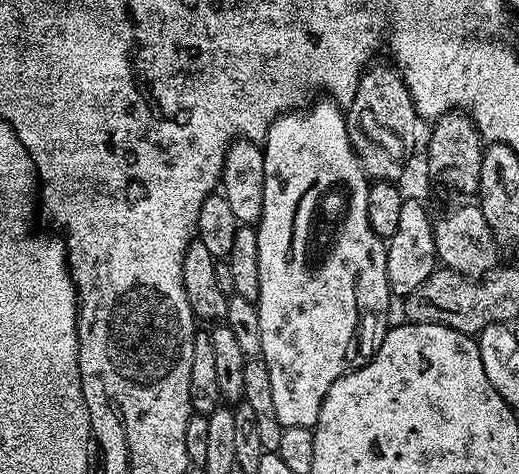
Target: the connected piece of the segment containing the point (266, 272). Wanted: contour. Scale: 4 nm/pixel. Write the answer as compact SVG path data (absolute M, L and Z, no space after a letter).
M320 99L307 107L290 113L283 113L274 123L270 123L267 135L264 136L264 186L262 187L262 215L254 228L258 235L258 324L262 330L262 351L266 367L270 367L270 387L274 394L274 411L278 415L278 423L285 429L290 427L315 426L318 415L322 411L322 403L326 399L326 391L334 387L334 383L349 369L358 369L370 361L378 351L384 334L390 328L388 321L388 276L386 275L385 238L379 237L370 227L370 219L366 215L366 195L370 178L364 174L358 155L348 138L346 113L341 106L331 99Z

